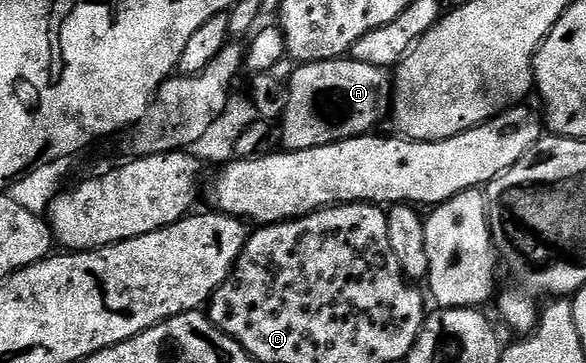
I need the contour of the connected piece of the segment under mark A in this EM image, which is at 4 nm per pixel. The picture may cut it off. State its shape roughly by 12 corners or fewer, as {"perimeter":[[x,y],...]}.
{"perimeter":[[350,56],[297,65],[284,150],[373,133],[388,70]]}

